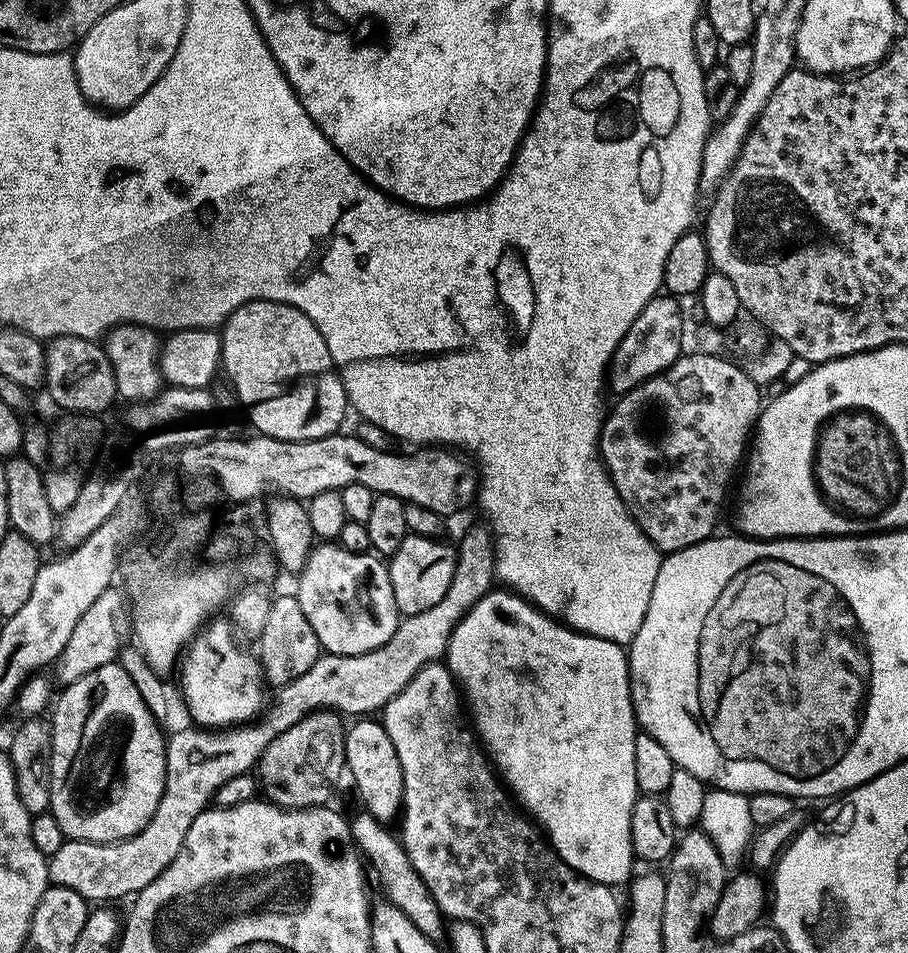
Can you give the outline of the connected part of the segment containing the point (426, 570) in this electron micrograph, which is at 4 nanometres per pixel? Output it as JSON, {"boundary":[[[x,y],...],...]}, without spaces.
{"boundary":[[[409,534],[405,536],[402,546],[398,546],[398,550],[387,561],[396,605],[400,607],[404,616],[413,616],[422,610],[430,610],[430,606],[442,602],[442,594],[450,590],[458,552],[446,541],[438,539]]]}

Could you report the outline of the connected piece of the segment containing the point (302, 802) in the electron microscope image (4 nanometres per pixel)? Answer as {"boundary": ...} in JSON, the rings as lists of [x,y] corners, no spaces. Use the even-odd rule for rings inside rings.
{"boundary":[[[335,710],[312,712],[306,718],[294,722],[290,730],[278,734],[270,746],[260,755],[258,784],[263,799],[280,808],[299,810],[327,805],[332,787],[345,771],[344,734],[345,721]]]}

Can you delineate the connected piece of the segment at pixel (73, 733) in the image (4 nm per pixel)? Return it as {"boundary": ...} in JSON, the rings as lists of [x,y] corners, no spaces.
{"boundary":[[[113,662],[106,666],[98,666],[86,678],[78,678],[78,682],[67,685],[64,693],[57,695],[54,707],[51,709],[50,727],[52,730],[52,757],[50,758],[50,811],[52,816],[62,826],[65,837],[70,840],[85,840],[86,842],[98,842],[99,844],[114,844],[118,840],[128,840],[134,834],[138,834],[154,818],[154,810],[158,810],[158,802],[164,793],[166,782],[166,736],[160,733],[161,721],[156,720],[146,710],[146,702],[142,702],[142,694],[138,694],[138,686],[130,682],[130,674],[122,670],[119,662]]]}

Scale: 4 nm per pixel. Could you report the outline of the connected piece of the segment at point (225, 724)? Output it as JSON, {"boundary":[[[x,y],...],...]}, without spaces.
{"boundary":[[[225,620],[214,621],[205,636],[197,635],[187,645],[182,656],[184,665],[180,668],[180,688],[184,691],[184,704],[188,707],[189,714],[196,719],[193,721],[208,730],[243,726],[255,721],[266,708],[266,679],[259,659],[232,641],[233,625]]]}

